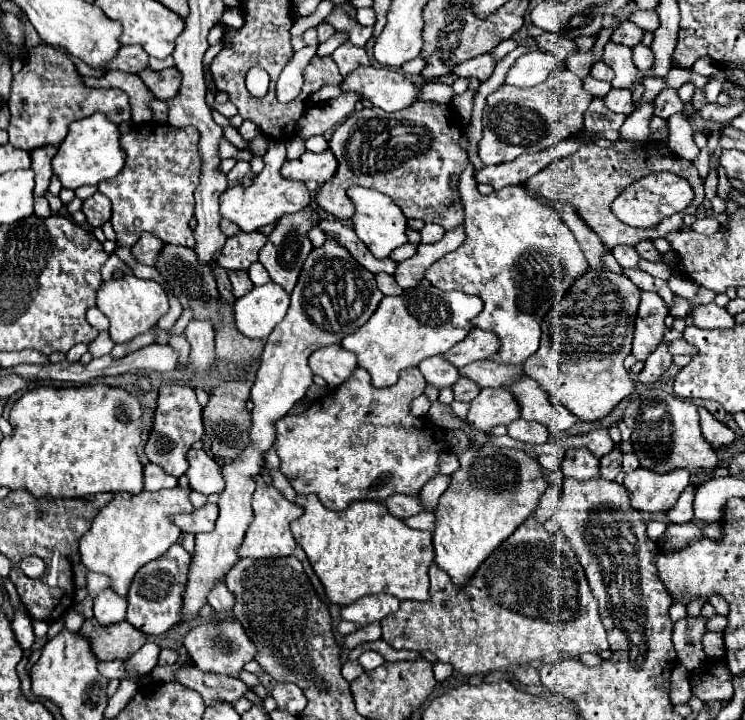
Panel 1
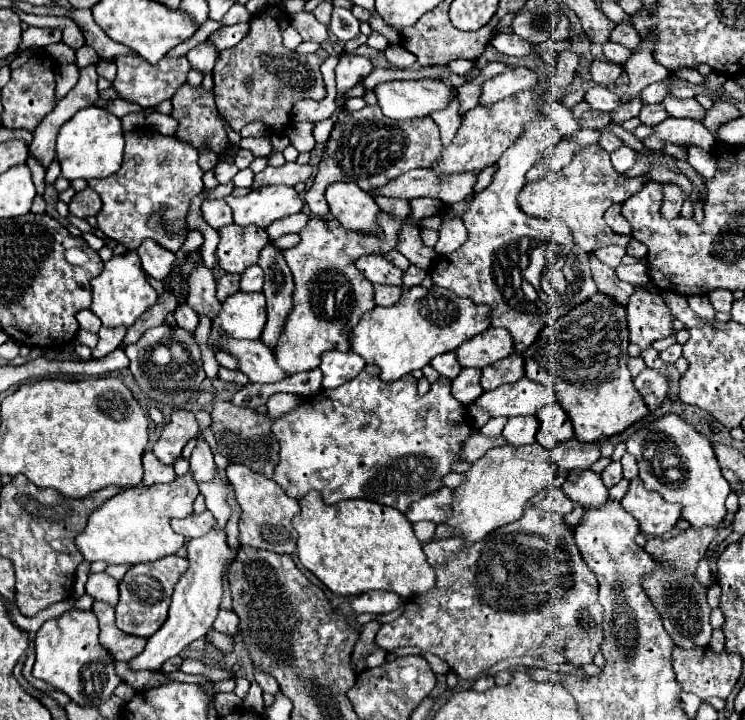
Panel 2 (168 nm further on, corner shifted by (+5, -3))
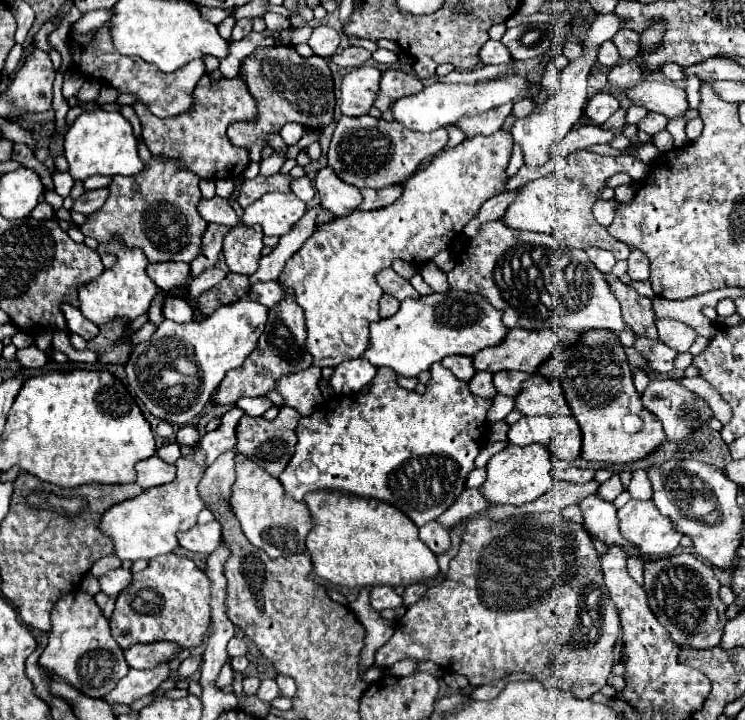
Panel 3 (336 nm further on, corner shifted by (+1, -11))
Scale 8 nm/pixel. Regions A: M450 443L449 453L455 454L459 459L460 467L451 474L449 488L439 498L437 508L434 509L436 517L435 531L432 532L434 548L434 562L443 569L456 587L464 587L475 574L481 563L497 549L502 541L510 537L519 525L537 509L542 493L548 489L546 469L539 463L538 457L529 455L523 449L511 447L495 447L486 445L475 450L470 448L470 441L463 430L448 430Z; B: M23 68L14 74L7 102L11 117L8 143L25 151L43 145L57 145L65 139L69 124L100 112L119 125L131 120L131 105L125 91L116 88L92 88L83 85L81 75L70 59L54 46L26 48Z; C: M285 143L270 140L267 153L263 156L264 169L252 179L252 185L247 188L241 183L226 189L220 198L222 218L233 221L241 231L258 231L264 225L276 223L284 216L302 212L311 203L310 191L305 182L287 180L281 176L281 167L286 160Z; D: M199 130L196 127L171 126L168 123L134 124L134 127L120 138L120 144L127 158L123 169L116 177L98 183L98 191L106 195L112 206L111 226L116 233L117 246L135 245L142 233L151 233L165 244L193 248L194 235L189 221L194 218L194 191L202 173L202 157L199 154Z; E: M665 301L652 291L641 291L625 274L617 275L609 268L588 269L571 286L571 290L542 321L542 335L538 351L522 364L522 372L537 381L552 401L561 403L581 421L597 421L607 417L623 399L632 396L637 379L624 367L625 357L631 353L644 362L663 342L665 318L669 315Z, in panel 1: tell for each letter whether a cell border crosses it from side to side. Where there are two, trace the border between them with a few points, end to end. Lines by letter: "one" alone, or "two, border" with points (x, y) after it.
A: one
B: one
C: one
D: one
E: two, border (641, 291), (633, 326), (631, 352)

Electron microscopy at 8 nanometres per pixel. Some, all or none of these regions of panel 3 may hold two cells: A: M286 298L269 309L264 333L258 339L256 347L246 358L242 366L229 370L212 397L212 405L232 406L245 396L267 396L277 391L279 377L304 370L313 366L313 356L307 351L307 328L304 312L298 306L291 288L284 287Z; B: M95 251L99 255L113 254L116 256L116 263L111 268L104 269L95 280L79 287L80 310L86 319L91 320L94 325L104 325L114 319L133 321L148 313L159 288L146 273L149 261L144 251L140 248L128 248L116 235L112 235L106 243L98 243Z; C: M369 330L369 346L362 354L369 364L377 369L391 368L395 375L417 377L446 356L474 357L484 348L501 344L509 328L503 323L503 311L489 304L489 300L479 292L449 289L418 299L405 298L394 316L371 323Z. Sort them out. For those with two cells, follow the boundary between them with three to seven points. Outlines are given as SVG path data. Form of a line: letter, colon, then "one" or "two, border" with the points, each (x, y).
A: one
B: one
C: one

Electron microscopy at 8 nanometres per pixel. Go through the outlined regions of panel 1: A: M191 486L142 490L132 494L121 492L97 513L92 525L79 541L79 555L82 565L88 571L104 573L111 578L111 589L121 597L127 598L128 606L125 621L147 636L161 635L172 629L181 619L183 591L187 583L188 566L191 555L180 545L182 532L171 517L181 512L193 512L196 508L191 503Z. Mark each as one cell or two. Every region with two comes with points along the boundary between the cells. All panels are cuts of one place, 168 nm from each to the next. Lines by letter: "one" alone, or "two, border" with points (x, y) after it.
A: two, border (179, 542), (175, 542), (161, 556), (147, 562), (131, 578), (126, 597)

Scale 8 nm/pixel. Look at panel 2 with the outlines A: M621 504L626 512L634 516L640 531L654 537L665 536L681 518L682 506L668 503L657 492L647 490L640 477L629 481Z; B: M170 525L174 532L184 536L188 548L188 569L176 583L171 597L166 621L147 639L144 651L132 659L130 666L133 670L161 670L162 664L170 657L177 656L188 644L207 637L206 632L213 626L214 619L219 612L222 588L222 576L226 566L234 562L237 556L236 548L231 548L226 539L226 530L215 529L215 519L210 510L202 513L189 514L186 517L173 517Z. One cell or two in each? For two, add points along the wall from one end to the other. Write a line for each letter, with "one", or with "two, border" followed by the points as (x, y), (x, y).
A: one
B: two, border (214, 529), (212, 528), (204, 535), (186, 542)

